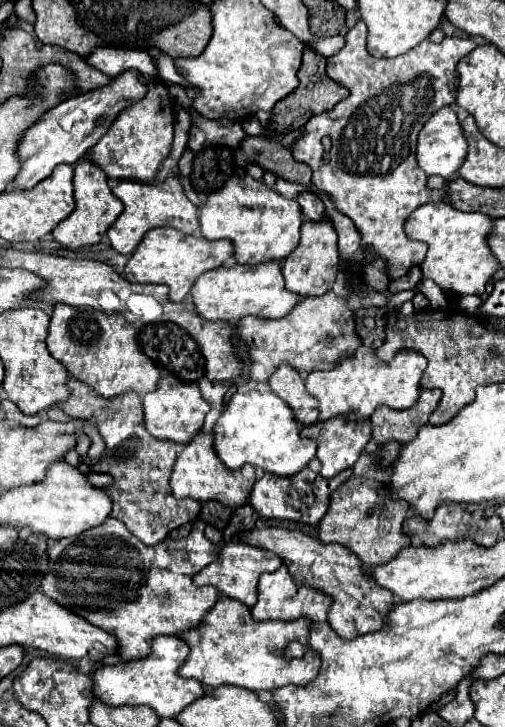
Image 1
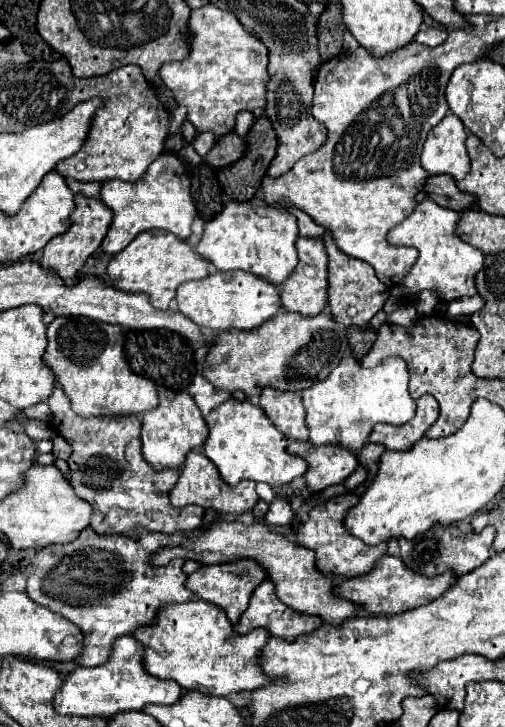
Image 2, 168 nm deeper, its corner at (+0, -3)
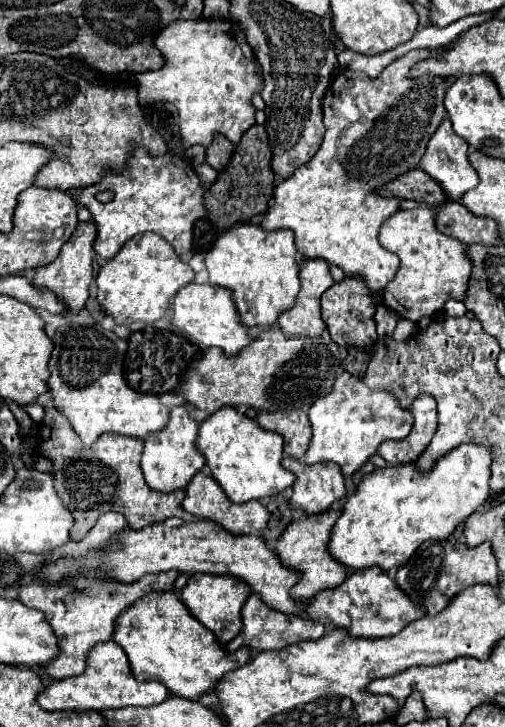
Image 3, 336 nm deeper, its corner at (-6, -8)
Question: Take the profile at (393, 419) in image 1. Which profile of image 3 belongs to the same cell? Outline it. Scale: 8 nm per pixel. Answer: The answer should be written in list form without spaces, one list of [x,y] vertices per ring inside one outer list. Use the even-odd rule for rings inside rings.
[[[423,395],[417,401],[413,401],[409,411],[415,417],[415,425],[411,433],[399,441],[383,441],[377,449],[377,453],[389,465],[417,461],[417,457],[431,443],[437,431],[437,401],[431,395]]]

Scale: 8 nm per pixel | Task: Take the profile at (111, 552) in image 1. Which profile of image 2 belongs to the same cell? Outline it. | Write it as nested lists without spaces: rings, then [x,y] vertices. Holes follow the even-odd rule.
[[[85,528],[75,542],[69,544],[51,544],[37,552],[31,566],[33,572],[27,576],[27,596],[33,598],[37,604],[51,608],[53,612],[61,614],[69,622],[73,622],[81,634],[83,634],[83,652],[77,660],[73,660],[77,666],[99,666],[109,658],[111,644],[115,638],[123,634],[131,634],[133,630],[147,626],[155,620],[155,614],[159,606],[165,602],[189,602],[191,592],[185,588],[185,574],[181,570],[183,560],[175,558],[167,566],[155,568],[149,564],[149,556],[157,552],[161,546],[167,546],[175,542],[173,536],[167,534],[155,534],[143,528],[135,528],[131,536],[101,536],[93,532],[91,528]]]

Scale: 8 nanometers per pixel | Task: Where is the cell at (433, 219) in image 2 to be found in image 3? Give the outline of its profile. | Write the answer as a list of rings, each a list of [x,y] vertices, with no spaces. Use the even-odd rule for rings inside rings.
[[[429,205],[399,211],[383,223],[379,233],[379,243],[401,259],[395,279],[383,289],[383,303],[409,321],[441,311],[449,299],[463,301],[469,287],[471,259],[467,257],[467,247],[455,237],[443,235],[435,227],[435,215],[435,209]]]

